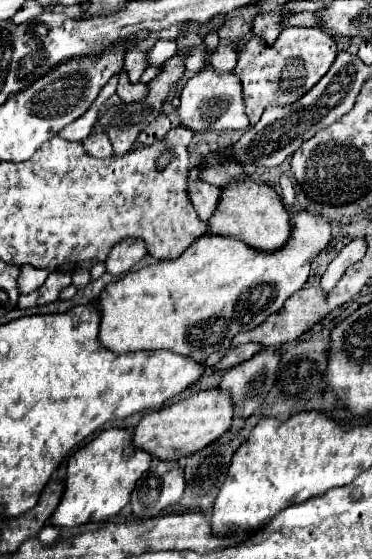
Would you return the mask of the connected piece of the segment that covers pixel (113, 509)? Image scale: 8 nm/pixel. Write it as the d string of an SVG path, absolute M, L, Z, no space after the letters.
M104 429L98 437L94 437L88 445L80 447L68 459L66 489L60 505L56 507L56 517L52 515L50 523L58 529L72 529L88 521L98 523L108 517L114 517L130 501L130 493L136 481L150 467L152 459L154 457L150 453L134 447L132 435L126 429Z

